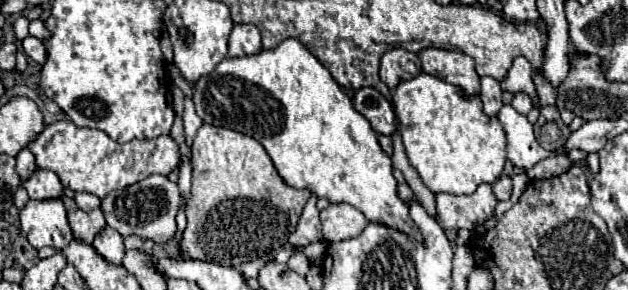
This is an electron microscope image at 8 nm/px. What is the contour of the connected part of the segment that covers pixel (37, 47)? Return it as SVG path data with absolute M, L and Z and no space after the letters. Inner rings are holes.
M27 36L21 44L23 44L23 50L25 50L25 54L27 54L29 58L33 58L33 60L39 62L39 64L45 62L45 48L43 48L43 42L41 42L39 38Z

